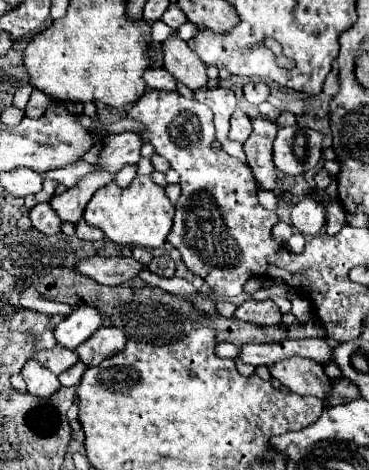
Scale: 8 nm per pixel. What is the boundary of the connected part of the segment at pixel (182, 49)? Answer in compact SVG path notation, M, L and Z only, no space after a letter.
M177 34L169 36L163 44L165 54L165 70L169 70L177 80L181 80L193 92L207 84L207 72L201 58L181 40Z

